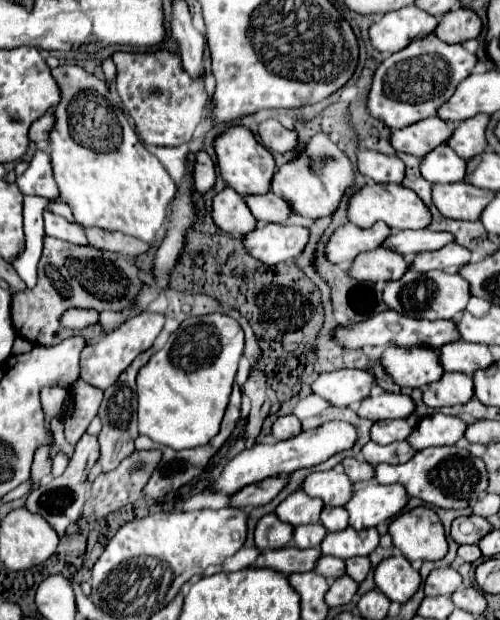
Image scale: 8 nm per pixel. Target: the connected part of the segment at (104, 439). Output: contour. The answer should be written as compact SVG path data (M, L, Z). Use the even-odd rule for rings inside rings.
M151 351L139 355L131 367L123 373L123 377L119 377L119 381L115 385L111 385L111 389L105 391L105 397L101 401L101 407L99 407L99 417L101 417L101 433L97 435L97 441L99 441L99 447L101 447L101 455L99 455L99 465L101 465L101 471L103 473L109 473L113 469L119 467L119 463L123 459L127 459L135 447L133 447L133 441L137 439L137 421L135 421L135 413L137 413L137 389L135 389L135 375L139 371L141 365L147 363L147 359L151 357Z

